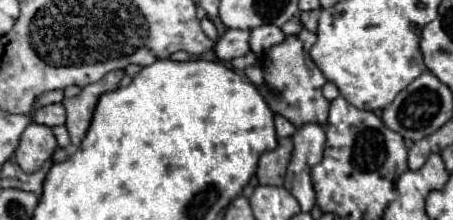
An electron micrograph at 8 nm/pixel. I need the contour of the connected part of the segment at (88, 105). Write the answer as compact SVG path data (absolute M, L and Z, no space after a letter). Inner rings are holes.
M118 69L118 71L108 73L106 77L102 77L102 81L96 81L96 83L86 85L80 95L62 101L62 105L64 105L66 113L68 113L66 129L70 133L72 145L78 147L80 141L82 141L82 137L86 135L86 131L90 127L90 121L92 121L92 113L94 113L94 107L96 107L98 97L102 93L106 93L106 91L116 89L122 77L124 77L124 71Z

